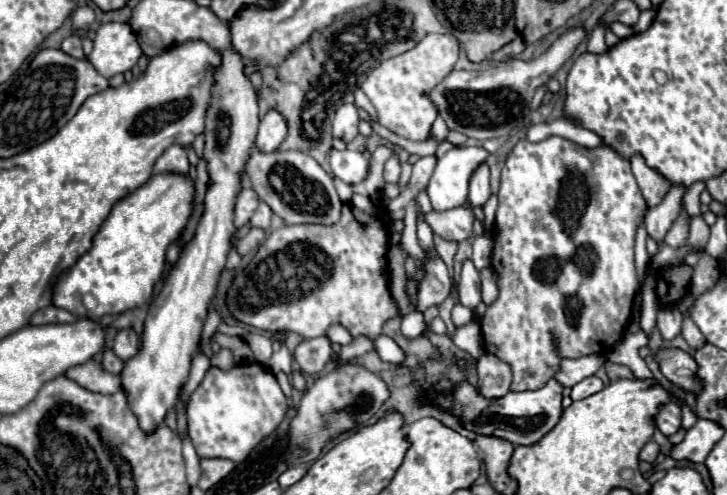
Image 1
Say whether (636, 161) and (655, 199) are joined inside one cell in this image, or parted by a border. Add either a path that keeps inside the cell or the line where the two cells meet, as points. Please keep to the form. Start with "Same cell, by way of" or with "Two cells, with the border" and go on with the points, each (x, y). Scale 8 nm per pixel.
Same cell, by way of (648, 178)

